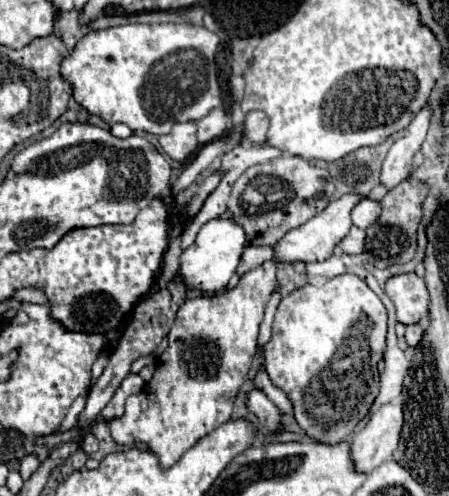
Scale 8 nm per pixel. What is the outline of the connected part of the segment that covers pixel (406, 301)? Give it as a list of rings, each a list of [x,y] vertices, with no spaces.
[[[414,272],[396,274],[384,284],[386,296],[396,306],[396,318],[402,324],[416,324],[428,314],[428,290]]]

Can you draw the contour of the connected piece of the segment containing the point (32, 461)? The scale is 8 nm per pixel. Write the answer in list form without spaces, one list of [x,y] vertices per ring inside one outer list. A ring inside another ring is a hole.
[[[36,456],[22,458],[22,462],[20,462],[20,476],[22,476],[22,480],[28,480],[36,472],[38,466],[40,466],[40,460]]]

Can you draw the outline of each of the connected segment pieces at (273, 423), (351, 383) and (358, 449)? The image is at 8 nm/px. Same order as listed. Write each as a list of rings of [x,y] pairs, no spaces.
[[[252,388],[252,390],[244,396],[244,402],[246,402],[248,410],[254,412],[254,414],[260,418],[266,434],[268,434],[268,432],[282,432],[282,426],[280,426],[280,410],[266,398],[264,392]]]
[[[342,274],[324,284],[304,284],[286,294],[276,310],[272,336],[264,344],[264,368],[276,388],[294,404],[294,418],[306,436],[322,444],[346,442],[356,424],[368,414],[378,394],[378,362],[386,348],[386,310],[364,280]]]
[[[386,404],[376,414],[372,414],[364,430],[352,434],[350,438],[350,456],[352,456],[354,468],[358,472],[372,472],[384,460],[390,460],[392,452],[398,446],[400,430],[402,430],[402,406],[400,404]]]

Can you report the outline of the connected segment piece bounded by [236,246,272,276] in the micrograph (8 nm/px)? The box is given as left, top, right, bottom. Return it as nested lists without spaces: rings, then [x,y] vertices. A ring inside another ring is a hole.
[[[246,246],[244,252],[242,252],[242,258],[240,258],[240,264],[236,268],[236,274],[242,276],[244,272],[260,266],[262,262],[270,260],[272,258],[272,248],[270,246],[264,246],[264,248],[258,248],[258,246]]]

